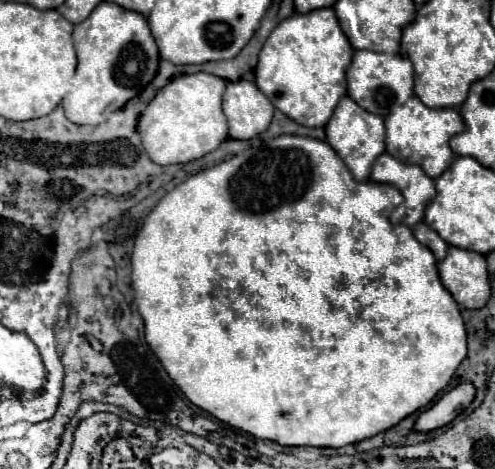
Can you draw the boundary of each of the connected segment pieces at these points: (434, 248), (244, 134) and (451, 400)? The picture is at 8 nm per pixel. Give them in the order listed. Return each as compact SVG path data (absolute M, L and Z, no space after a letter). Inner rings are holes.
M420 221L418 225L414 225L412 231L414 231L414 237L416 237L422 245L426 245L426 247L436 255L438 261L442 261L442 257L446 257L446 249L448 249L446 241L442 241L442 239L438 237L438 233L434 233L424 221Z
M232 81L224 93L224 115L232 139L252 139L270 127L274 107L252 81Z
M470 381L458 383L454 389L446 391L430 409L420 413L416 421L416 431L428 433L428 431L448 425L454 417L458 417L472 403L474 395L476 395L476 389L474 385L470 385Z

